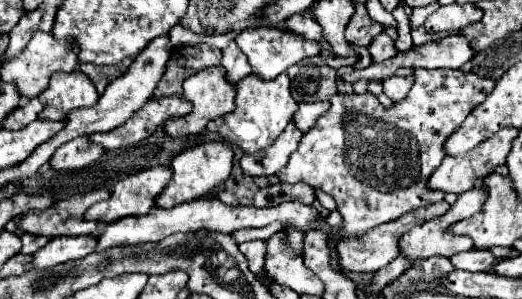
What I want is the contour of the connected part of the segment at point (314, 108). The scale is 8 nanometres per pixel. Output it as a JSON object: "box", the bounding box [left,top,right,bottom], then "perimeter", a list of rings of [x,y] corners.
{"box":[293,100,331,132],"perimeter":[[[317,100],[317,102],[311,102],[311,104],[299,102],[299,110],[293,116],[295,118],[295,124],[299,126],[301,132],[307,132],[315,124],[315,120],[319,118],[319,114],[325,114],[329,106],[331,106],[329,100],[325,100],[325,102]]]}

